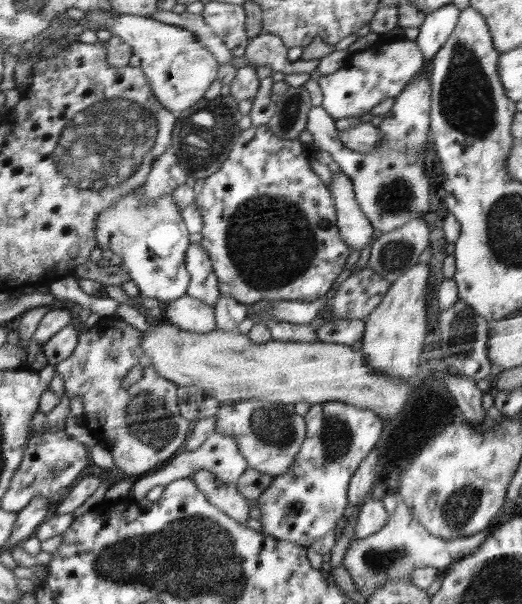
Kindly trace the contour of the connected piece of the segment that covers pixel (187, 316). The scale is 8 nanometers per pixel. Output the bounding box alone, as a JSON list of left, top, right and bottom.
[165,294,216,333]

